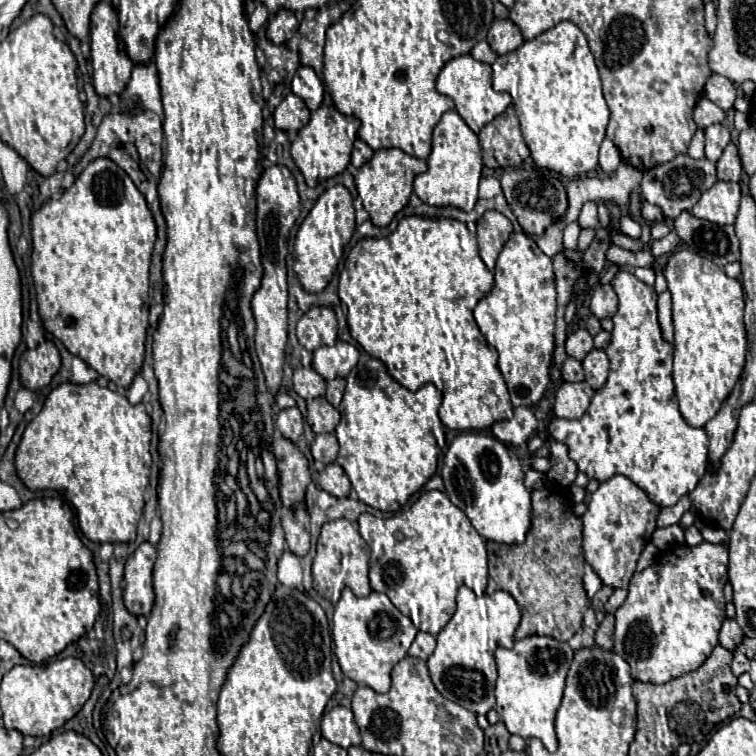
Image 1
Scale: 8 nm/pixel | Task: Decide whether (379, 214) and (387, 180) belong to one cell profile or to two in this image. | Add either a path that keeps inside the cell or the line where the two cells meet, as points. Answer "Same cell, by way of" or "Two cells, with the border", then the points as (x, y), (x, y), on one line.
Same cell, by way of (377, 210)

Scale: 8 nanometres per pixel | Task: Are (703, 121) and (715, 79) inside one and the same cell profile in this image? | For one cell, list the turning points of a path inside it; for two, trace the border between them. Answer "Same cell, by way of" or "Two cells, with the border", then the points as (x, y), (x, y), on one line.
Two cells, with the border (704, 95), (706, 96), (706, 98), (712, 100), (714, 104), (720, 106), (722, 110), (725, 110), (727, 112)

